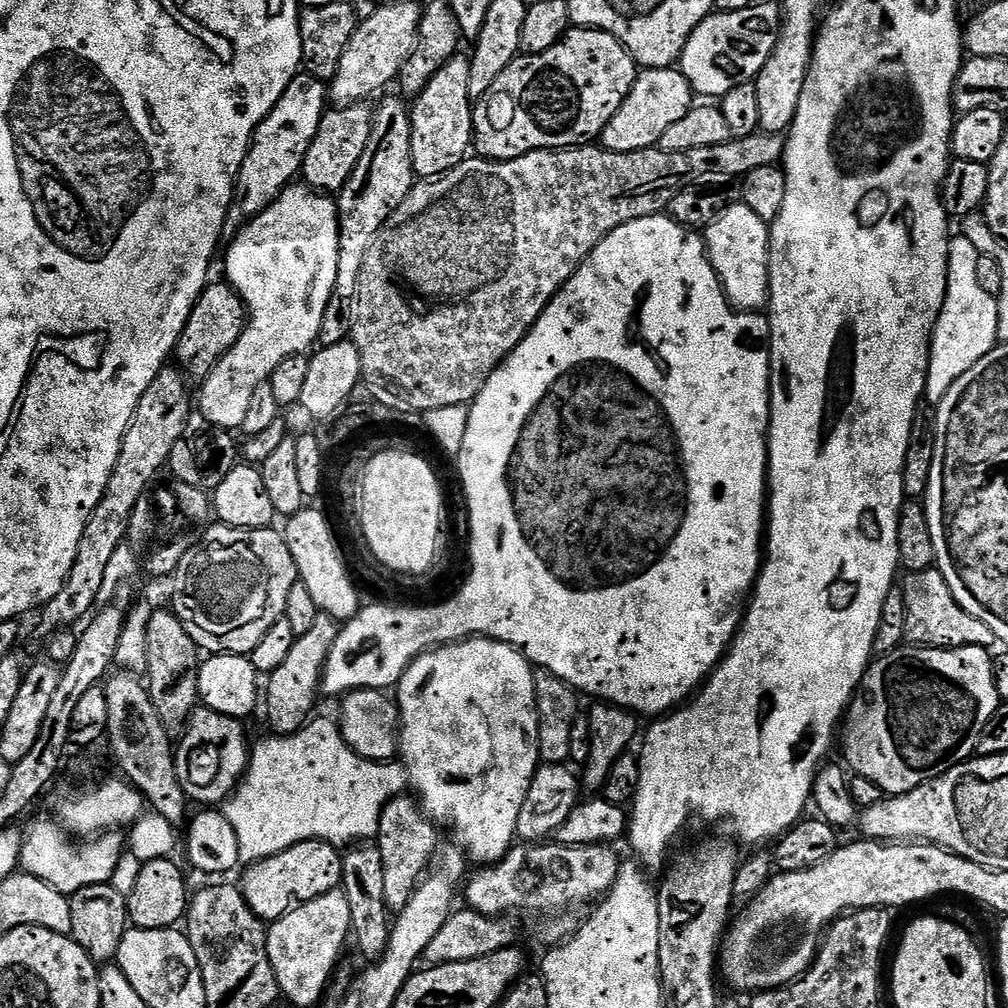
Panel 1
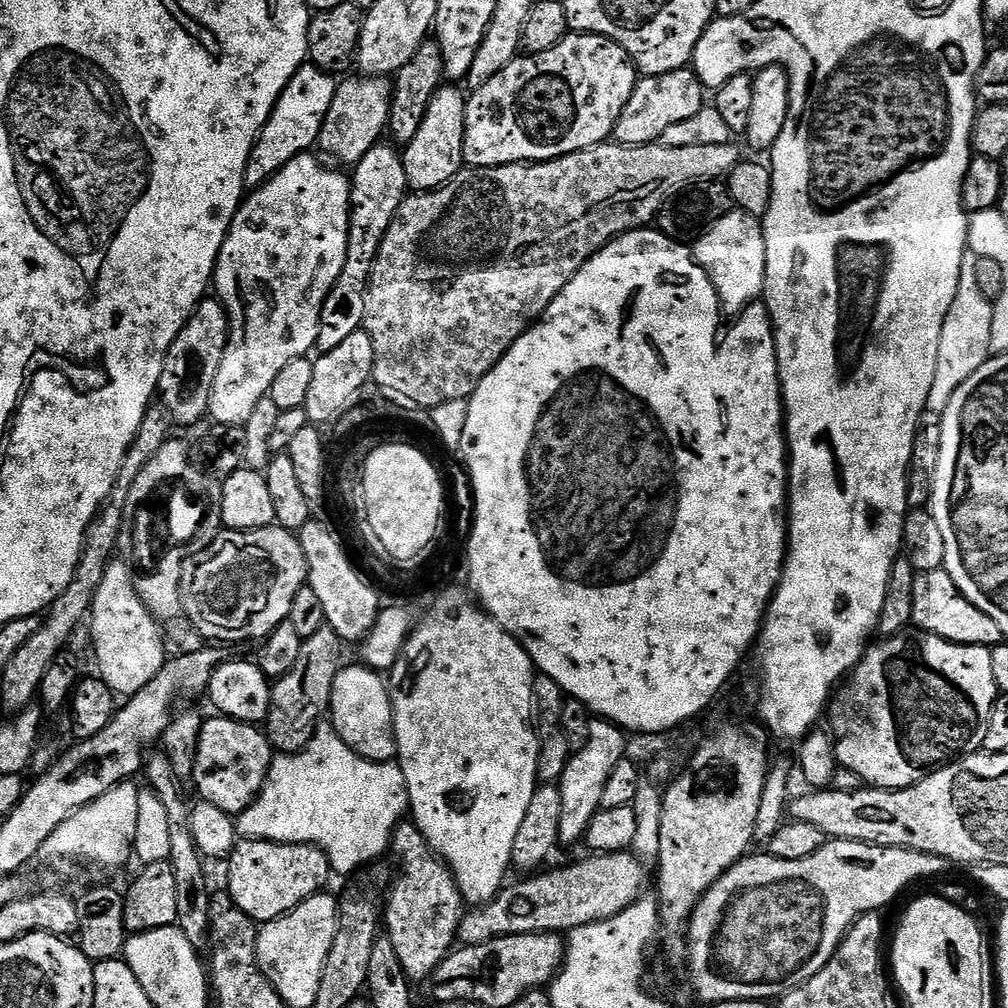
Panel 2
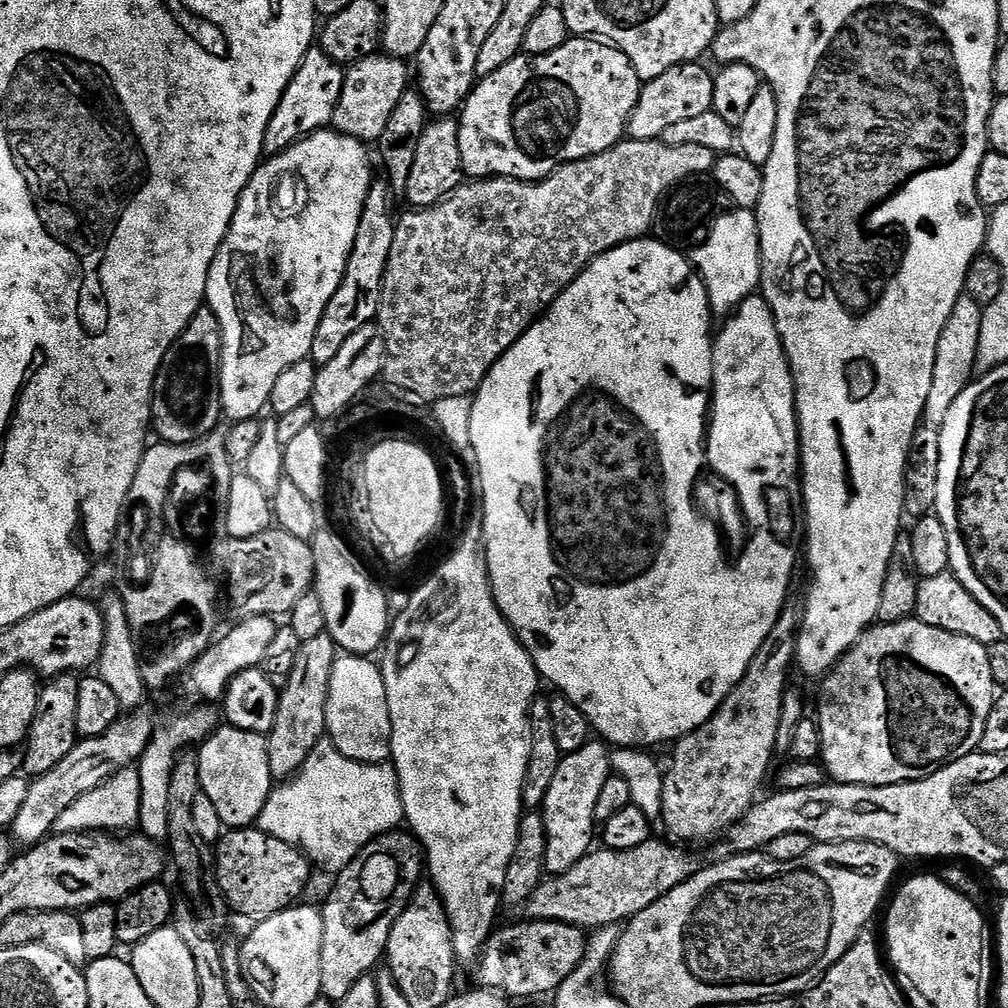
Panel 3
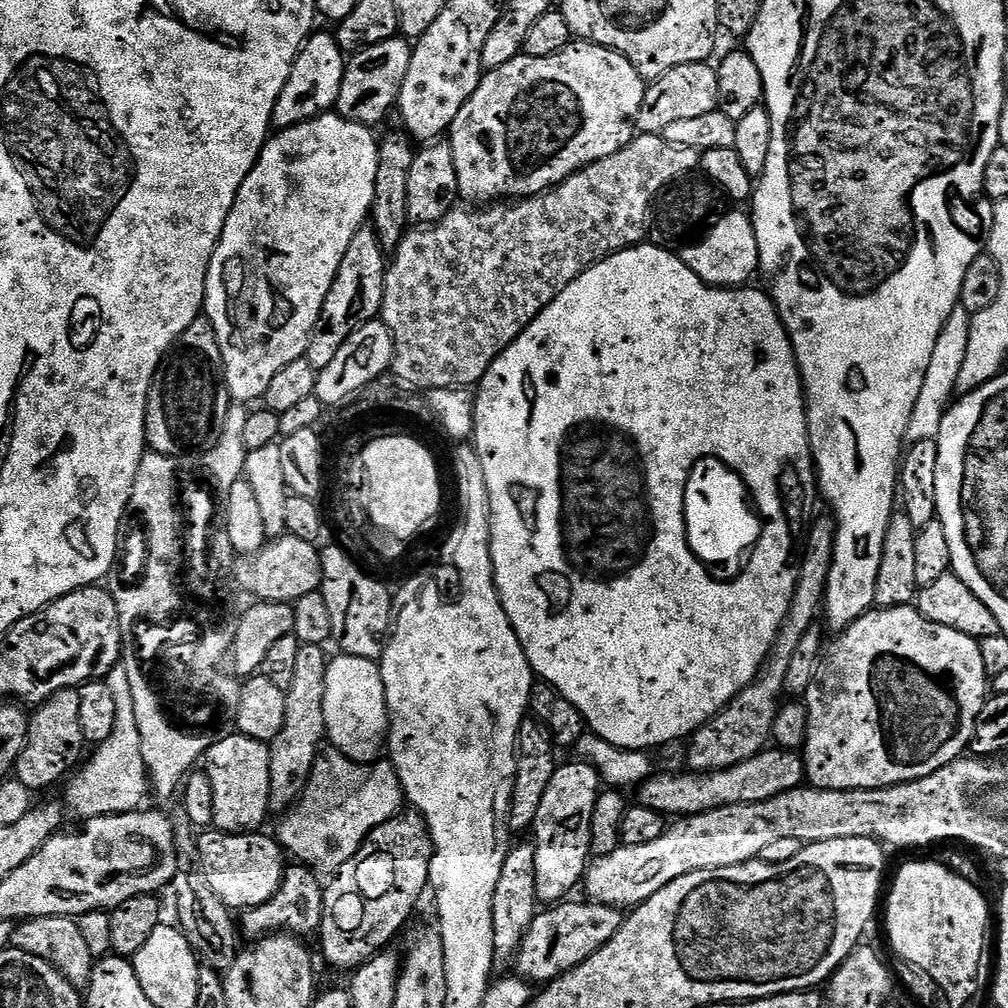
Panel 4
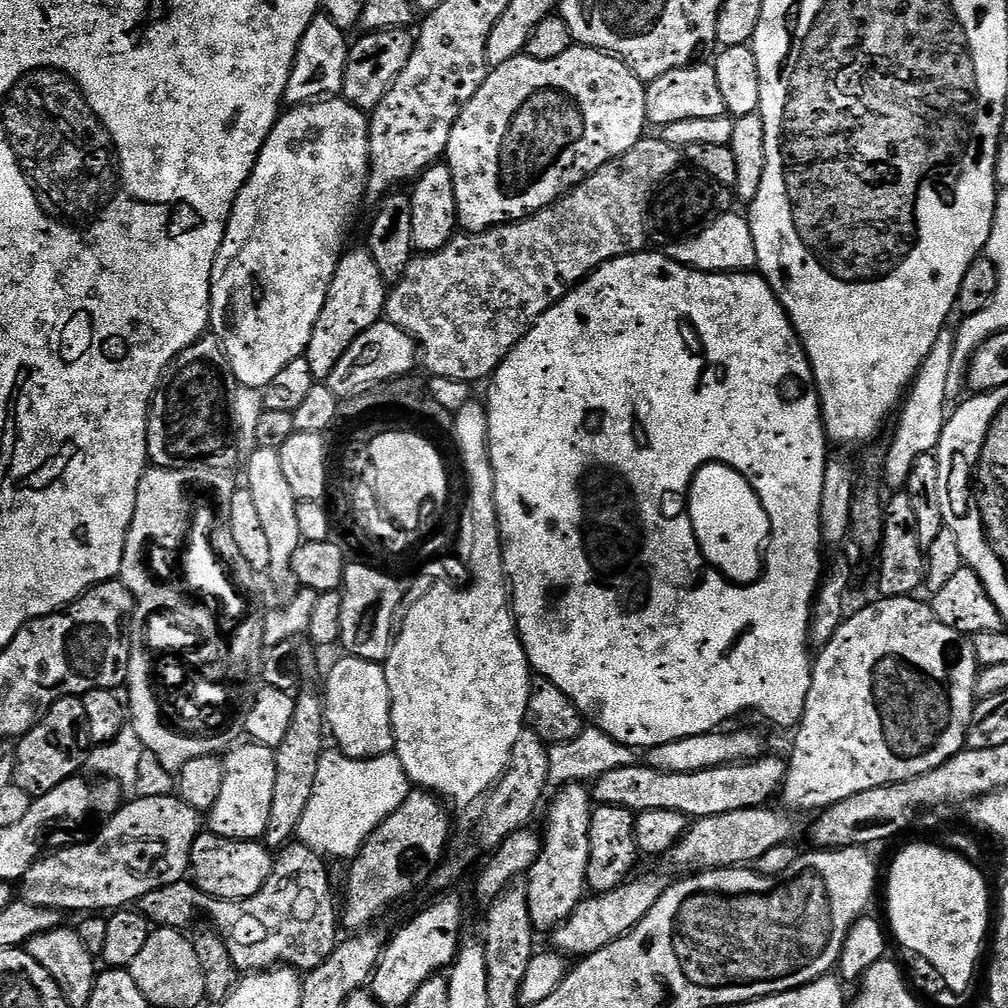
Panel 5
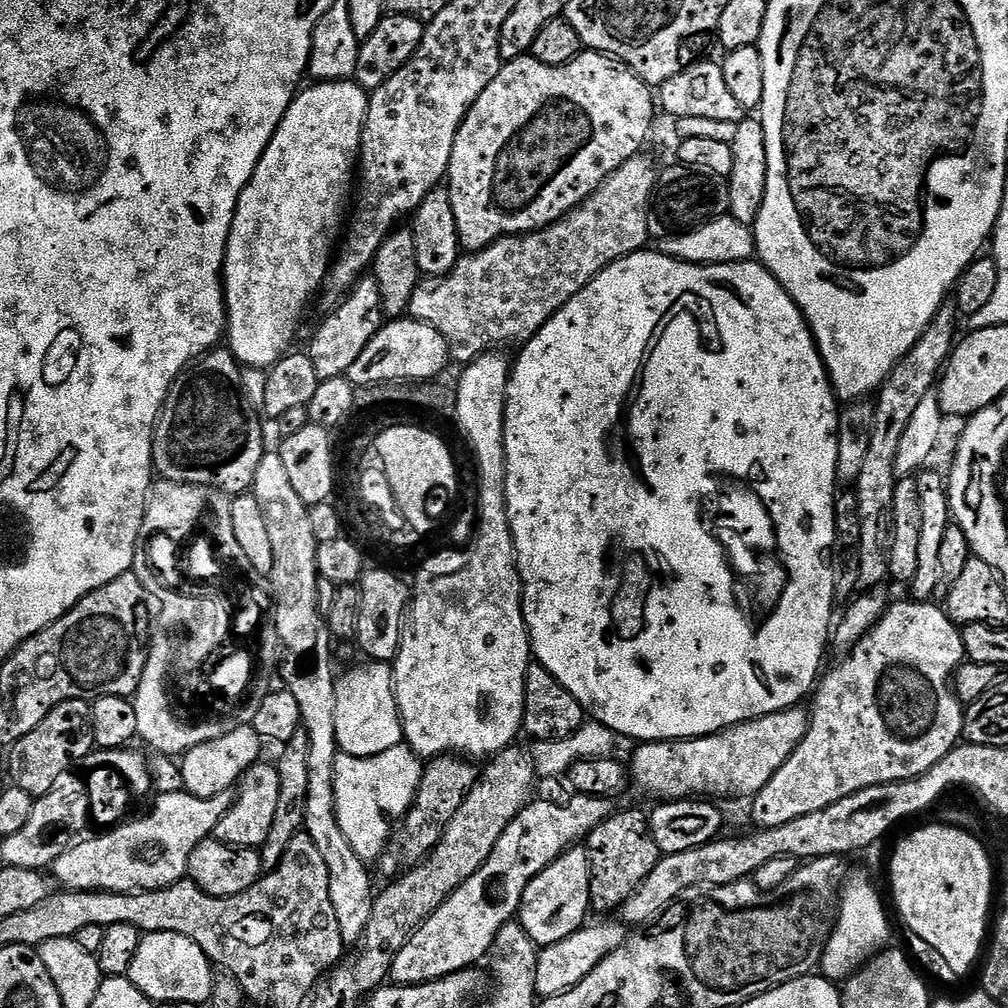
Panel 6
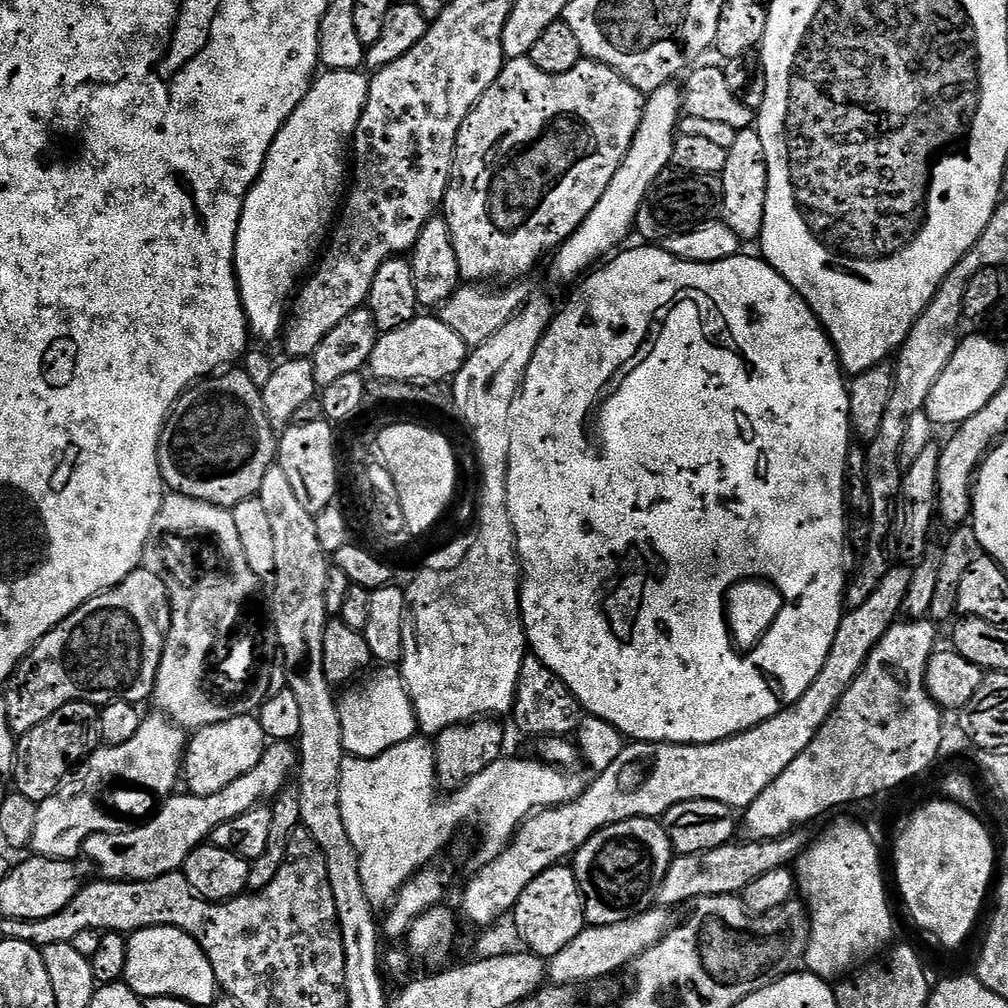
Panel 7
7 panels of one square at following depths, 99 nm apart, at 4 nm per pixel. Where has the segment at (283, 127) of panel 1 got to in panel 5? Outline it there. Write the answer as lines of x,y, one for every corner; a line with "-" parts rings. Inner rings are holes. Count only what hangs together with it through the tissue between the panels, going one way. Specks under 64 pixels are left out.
318,14
310,22
310,26
306,26
306,34
302,34
302,42
296,51
296,65
292,67
290,82
284,91
285,105
311,104
317,100
332,98
343,93
344,75
346,74
346,62
350,47
350,40
344,36
347,36
345,29
339,28
327,14

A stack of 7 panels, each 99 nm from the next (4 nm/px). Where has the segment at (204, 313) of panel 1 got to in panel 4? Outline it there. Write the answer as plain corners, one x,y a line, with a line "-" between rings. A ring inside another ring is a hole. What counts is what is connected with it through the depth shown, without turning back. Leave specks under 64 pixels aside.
201,314
172,344
166,363
152,379
148,409
144,412
144,439
159,455
187,456
215,447
223,432
230,405
224,381
224,359
214,326

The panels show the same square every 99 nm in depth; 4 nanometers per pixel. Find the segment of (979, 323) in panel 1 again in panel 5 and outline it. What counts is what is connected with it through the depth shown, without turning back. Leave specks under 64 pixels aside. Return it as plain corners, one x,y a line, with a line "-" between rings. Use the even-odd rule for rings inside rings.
945,330
938,334
938,342
930,346
930,354
926,354
926,362
922,362
915,380
906,393
906,399
898,412
900,421
896,424
896,433
893,434
884,455
882,484
885,489
907,489
910,470
914,470
914,462
918,462
922,454
935,452
936,447
940,445
946,419
944,407
949,407
950,404
946,398
946,378
950,378
950,362
954,358
955,341
955,331

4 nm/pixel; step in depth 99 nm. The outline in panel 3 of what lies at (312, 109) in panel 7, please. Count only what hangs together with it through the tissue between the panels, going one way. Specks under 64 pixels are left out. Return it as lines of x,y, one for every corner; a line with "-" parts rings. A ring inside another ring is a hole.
321,130
318,132
311,132
309,136
305,136
297,144
292,144
285,150
280,152
277,156
268,156
267,159
261,163
260,167
256,169
256,173
250,178
248,185
242,190
240,195
240,201
238,206
234,210
234,218
230,222
228,227
228,233
226,238
222,242
222,246
218,250
218,254
214,258
214,262
210,266
210,274
208,275
208,285
206,286
206,304
214,310
214,314
218,318
220,323
220,329
222,330
222,350
220,351
220,406
225,417
229,416
229,421
235,422
239,420
255,420
261,414
260,411
265,411
268,408
268,399
270,398
270,390
274,390
274,382
278,382
278,374
282,374
282,370
286,370
286,366
294,366
294,362
299,360
309,359
312,343
314,342
314,334
318,330
318,322
322,318
322,314
326,310
326,306
330,302
330,298
334,298
334,294
338,290
338,286
342,282
344,277
344,271
346,270
346,262
350,258
350,250
354,246
354,238
358,238
358,222
362,218
362,210
364,209
364,203
366,202
366,194
371,190
374,183
374,175
372,176
372,164
368,161
368,152
366,149
365,141
355,140
350,138
346,134
335,130

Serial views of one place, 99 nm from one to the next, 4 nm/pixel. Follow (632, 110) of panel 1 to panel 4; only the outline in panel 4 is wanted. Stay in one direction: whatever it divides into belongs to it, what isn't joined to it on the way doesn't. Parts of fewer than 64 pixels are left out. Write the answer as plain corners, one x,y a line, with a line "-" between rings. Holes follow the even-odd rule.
711,63
674,66
662,78
651,81
645,87
642,110
638,110
635,126
640,134
663,134
666,126
689,118
699,118
718,109
718,78

